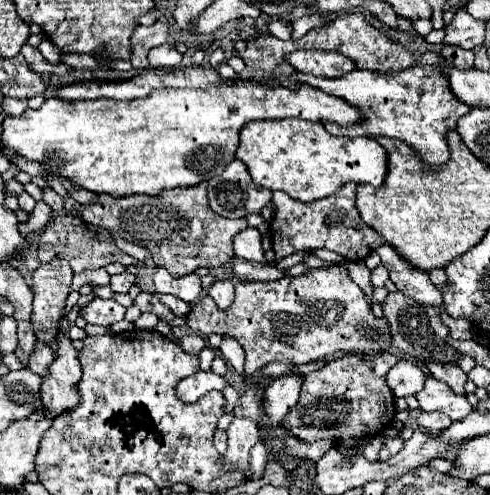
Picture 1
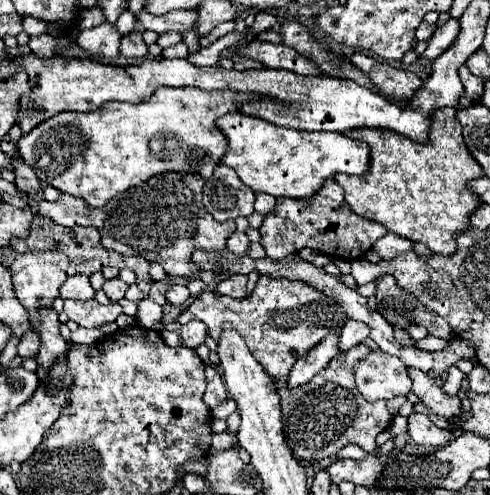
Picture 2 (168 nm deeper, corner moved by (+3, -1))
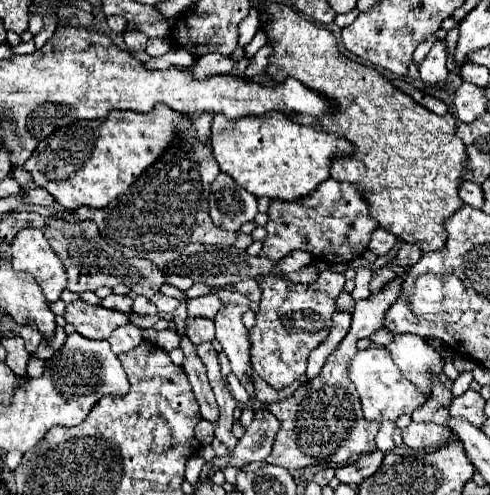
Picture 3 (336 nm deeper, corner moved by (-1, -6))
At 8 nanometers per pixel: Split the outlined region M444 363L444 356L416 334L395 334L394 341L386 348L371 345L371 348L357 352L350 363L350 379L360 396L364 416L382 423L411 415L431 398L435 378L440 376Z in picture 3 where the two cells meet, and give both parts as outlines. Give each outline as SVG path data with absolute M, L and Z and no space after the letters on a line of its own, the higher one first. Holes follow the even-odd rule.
M395 334L387 349L402 376L427 399L431 398L435 378L443 371L444 356L416 334Z
M371 345L371 348L357 352L350 363L350 379L358 391L362 411L368 420L380 423L396 421L402 415L411 415L427 401L420 390L402 376L387 347L381 345Z

